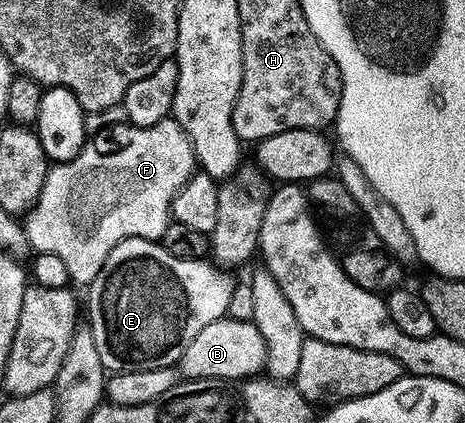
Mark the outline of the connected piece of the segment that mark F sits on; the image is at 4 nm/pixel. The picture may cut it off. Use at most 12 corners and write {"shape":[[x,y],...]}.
{"shape":[[172,117],[50,166],[23,219],[74,284],[160,240],[198,167]]}

